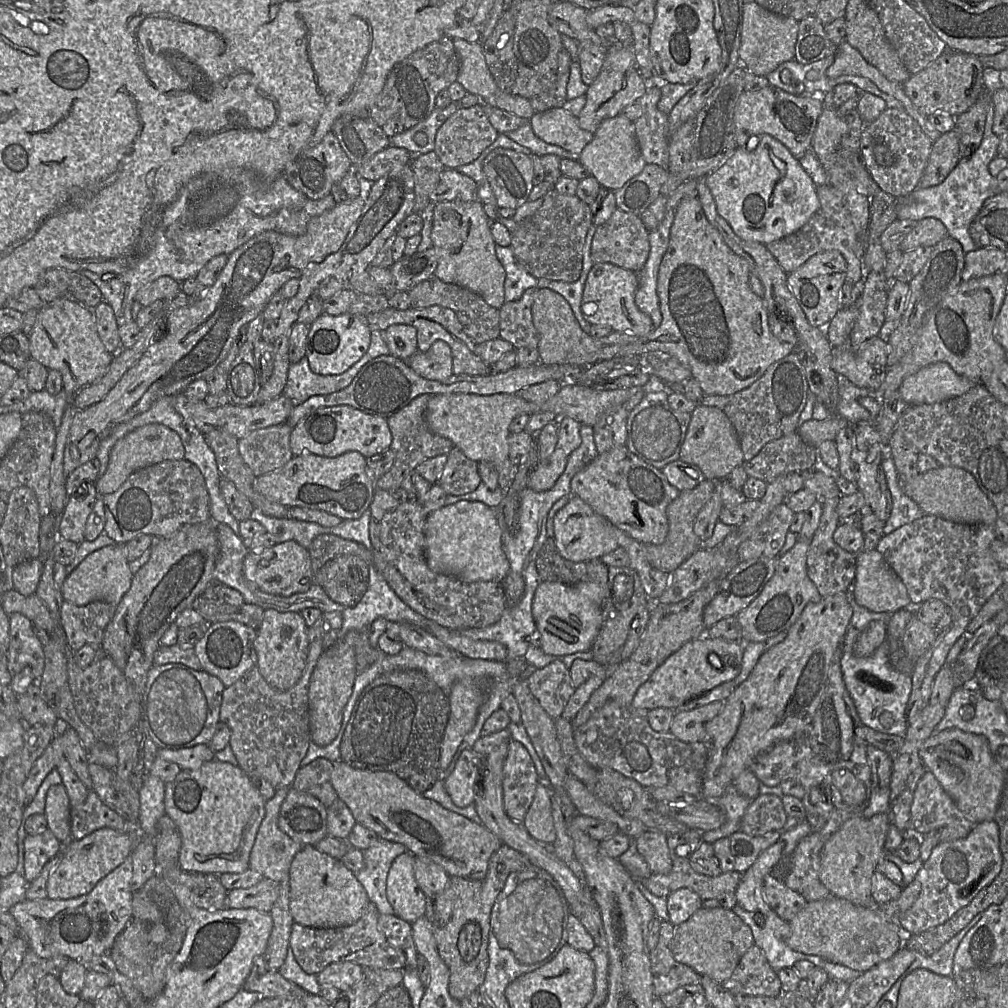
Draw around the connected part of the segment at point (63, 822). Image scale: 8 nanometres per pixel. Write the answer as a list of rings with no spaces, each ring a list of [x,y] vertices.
[[[52,785],[46,794],[44,816],[47,828],[62,843],[67,844],[71,838],[70,801],[65,787]]]

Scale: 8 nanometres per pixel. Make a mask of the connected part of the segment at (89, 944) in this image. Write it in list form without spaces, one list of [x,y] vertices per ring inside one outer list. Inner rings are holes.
[[[131,854],[114,870],[103,877],[94,888],[76,898],[52,900],[23,900],[12,906],[9,913],[15,918],[21,936],[41,958],[65,956],[88,963],[93,957],[109,953],[116,938],[132,918]]]

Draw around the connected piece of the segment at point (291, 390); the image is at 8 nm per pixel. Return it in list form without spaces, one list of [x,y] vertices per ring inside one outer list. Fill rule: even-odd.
[[[366,353],[347,371],[339,375],[319,375],[312,372],[308,359],[302,358],[298,363],[290,364],[284,396],[294,405],[300,405],[312,396],[328,395],[338,392],[351,384],[364,365],[372,358]]]

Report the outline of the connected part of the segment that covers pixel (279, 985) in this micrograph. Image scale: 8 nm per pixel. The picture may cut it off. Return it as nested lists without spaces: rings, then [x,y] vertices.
[[[267,971],[258,979],[246,979],[243,989],[259,994],[260,998],[300,998],[308,993],[272,971]]]

